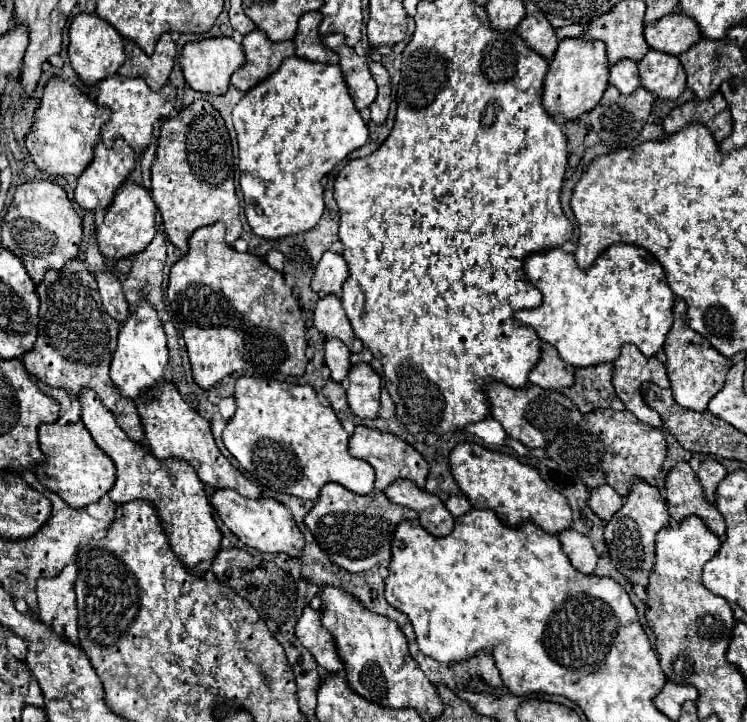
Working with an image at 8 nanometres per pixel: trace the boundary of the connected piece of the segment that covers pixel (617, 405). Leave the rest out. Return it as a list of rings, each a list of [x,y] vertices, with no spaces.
[[[613,364],[577,368],[573,388],[565,388],[563,394],[569,396],[583,414],[599,408],[623,410],[623,402],[615,396],[615,388],[611,384],[611,372]]]

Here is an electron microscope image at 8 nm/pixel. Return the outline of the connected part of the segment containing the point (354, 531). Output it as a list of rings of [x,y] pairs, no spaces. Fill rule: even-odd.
[[[329,482],[323,486],[319,500],[307,516],[307,528],[315,536],[317,544],[327,552],[331,562],[343,566],[343,570],[371,570],[375,566],[389,566],[391,540],[397,524],[403,520],[403,508],[387,500],[385,494],[355,494],[341,484]],[[357,544],[357,546],[347,546]]]

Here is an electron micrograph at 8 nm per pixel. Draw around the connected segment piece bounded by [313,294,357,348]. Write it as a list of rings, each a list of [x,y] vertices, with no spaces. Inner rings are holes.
[[[329,294],[317,302],[313,322],[315,322],[315,328],[325,338],[337,338],[349,348],[353,348],[353,342],[357,342],[357,336],[353,334],[353,328],[343,312],[341,300],[335,294]]]

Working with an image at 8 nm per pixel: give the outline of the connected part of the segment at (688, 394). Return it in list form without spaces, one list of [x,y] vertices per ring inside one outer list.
[[[677,300],[673,306],[673,314],[675,314],[675,322],[673,328],[667,334],[665,340],[665,354],[667,354],[667,374],[671,380],[671,390],[673,390],[673,398],[677,404],[681,404],[683,408],[689,410],[697,410],[703,412],[709,404],[709,400],[721,390],[725,374],[731,366],[731,362],[721,356],[703,336],[699,336],[697,332],[693,332],[687,326],[687,304],[683,300]]]

